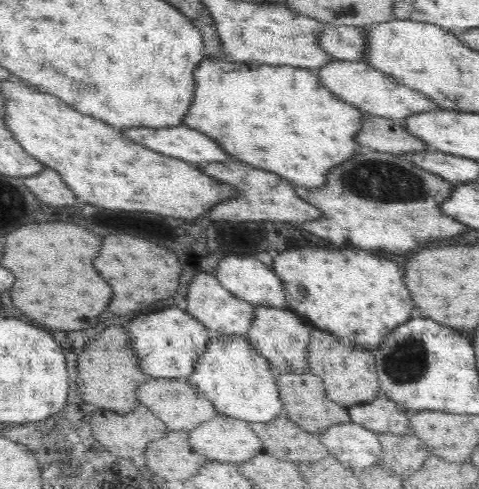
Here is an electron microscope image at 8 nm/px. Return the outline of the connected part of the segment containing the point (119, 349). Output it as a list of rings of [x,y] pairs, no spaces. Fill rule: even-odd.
[[[109,327],[91,343],[81,355],[77,357],[78,391],[87,405],[94,405],[97,409],[111,410],[120,414],[133,411],[139,404],[137,388],[148,379],[139,365],[139,358],[133,353],[129,334],[121,327]]]

